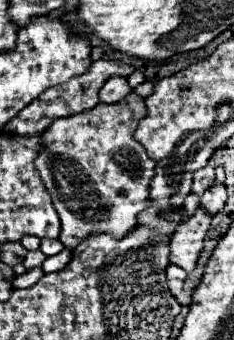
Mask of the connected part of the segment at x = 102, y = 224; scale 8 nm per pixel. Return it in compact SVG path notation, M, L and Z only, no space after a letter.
M132 92L116 104L98 104L96 108L86 110L82 114L60 118L42 134L46 142L36 158L36 168L60 216L62 228L58 240L62 240L66 248L74 250L84 238L90 238L90 234L114 234L116 238L122 238L122 234L130 234L130 230L134 230L138 214L146 210L146 206L150 206L148 194L150 180L154 178L154 160L148 158L140 142L134 140L134 130L138 128L138 122L144 116L146 116L144 98Z

